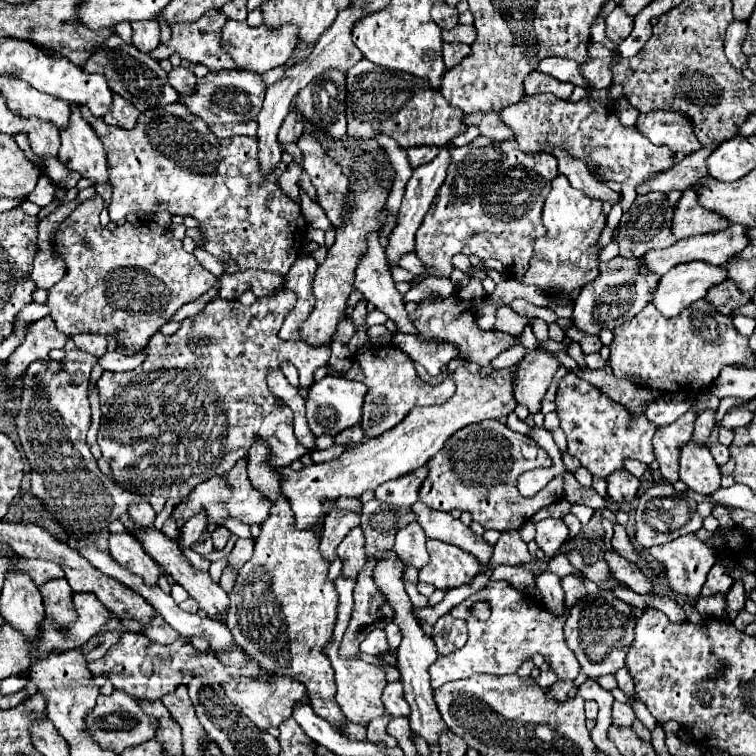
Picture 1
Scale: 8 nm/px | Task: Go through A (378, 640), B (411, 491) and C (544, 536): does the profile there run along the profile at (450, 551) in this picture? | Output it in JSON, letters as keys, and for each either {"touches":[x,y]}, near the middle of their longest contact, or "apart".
{"A":"apart","B":"apart","C":"apart"}

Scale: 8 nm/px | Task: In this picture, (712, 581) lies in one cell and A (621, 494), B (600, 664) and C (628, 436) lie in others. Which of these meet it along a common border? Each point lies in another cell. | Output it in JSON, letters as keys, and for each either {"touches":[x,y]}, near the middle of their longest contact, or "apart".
{"A":"apart","B":"apart","C":"apart"}

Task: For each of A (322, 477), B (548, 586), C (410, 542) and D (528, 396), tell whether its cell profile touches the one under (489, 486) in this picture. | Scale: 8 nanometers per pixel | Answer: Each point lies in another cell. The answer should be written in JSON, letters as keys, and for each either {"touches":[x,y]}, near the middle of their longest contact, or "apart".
{"A":{"touches":[459,430]},"B":"apart","C":"apart","D":"apart"}

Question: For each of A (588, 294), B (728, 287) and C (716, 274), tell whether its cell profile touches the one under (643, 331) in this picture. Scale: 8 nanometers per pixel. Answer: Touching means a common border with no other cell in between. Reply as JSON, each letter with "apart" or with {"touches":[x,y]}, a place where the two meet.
{"A":{"touches":[632,317]},"B":{"touches":[715,307]},"C":{"touches":[677,314]}}

